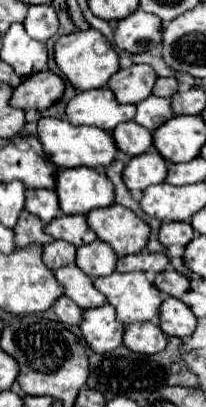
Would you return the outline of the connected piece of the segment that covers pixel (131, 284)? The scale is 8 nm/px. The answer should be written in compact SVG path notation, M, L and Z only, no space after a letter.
M140 271L98 277L94 285L108 297L110 305L116 307L118 321L124 325L156 321L160 315L162 291Z

